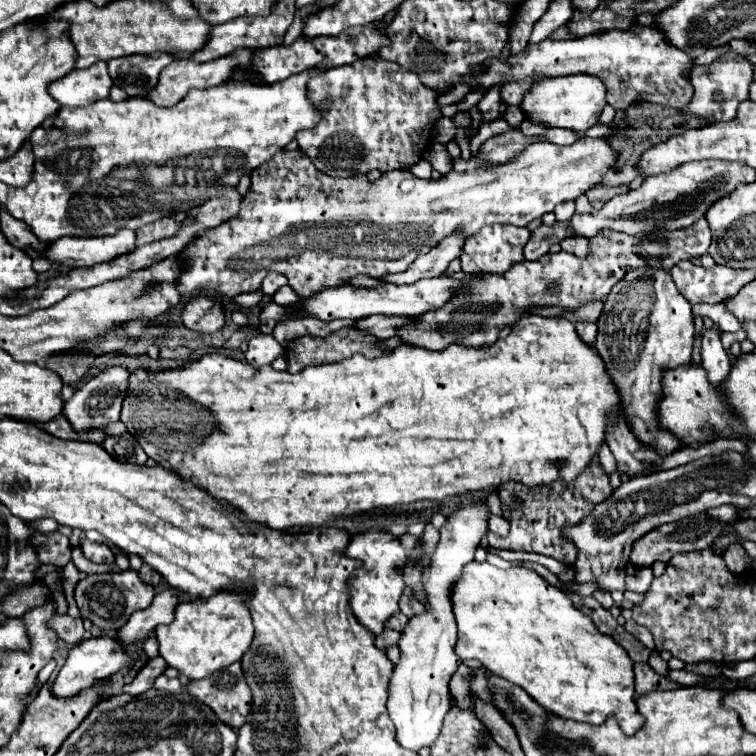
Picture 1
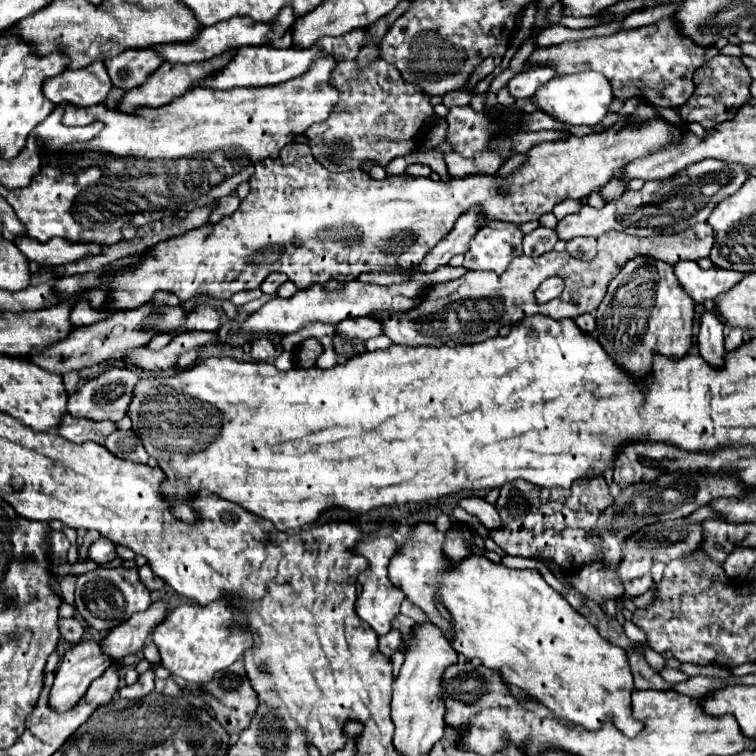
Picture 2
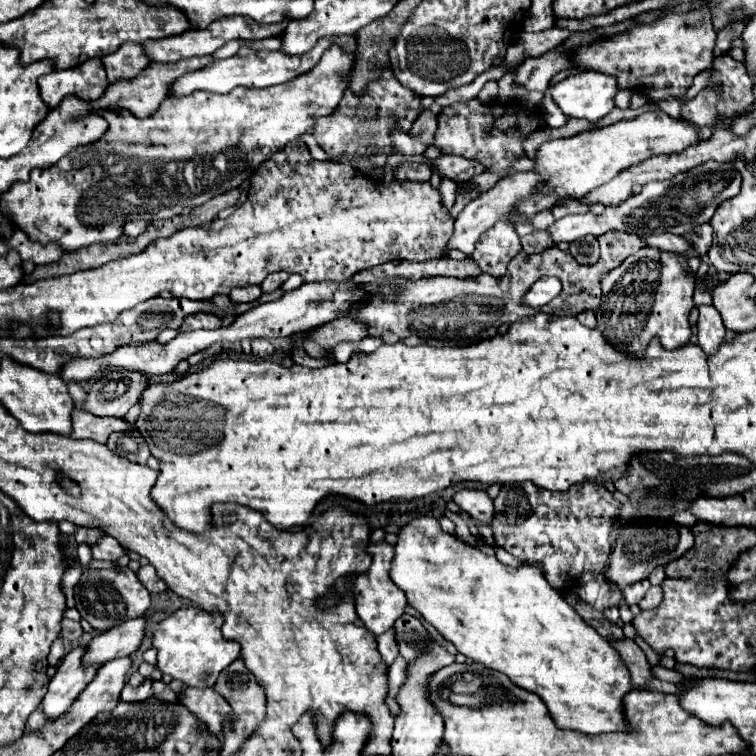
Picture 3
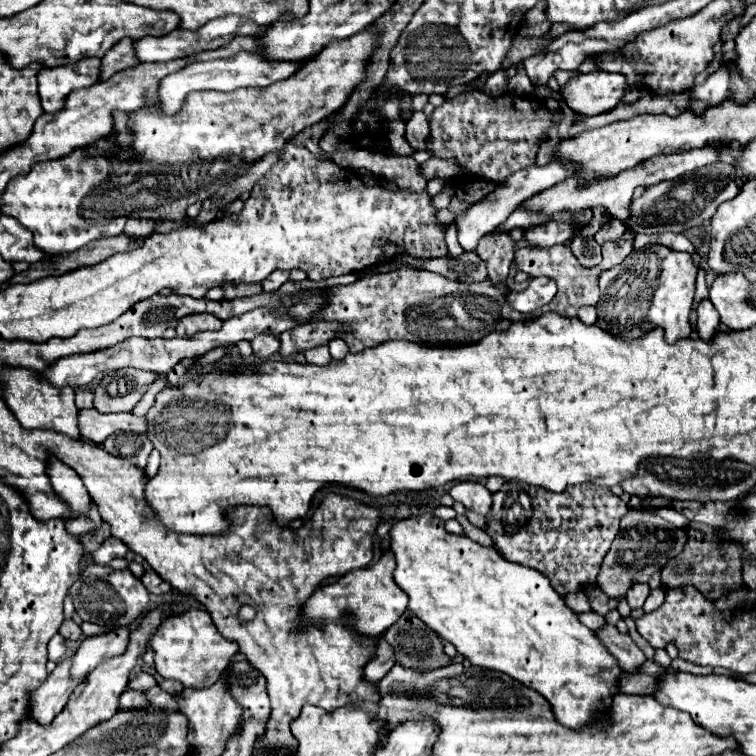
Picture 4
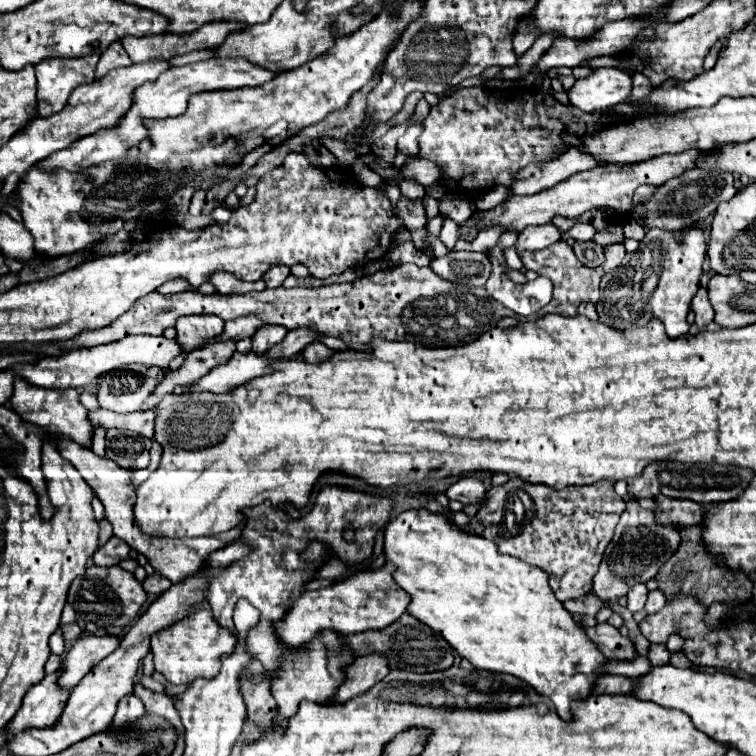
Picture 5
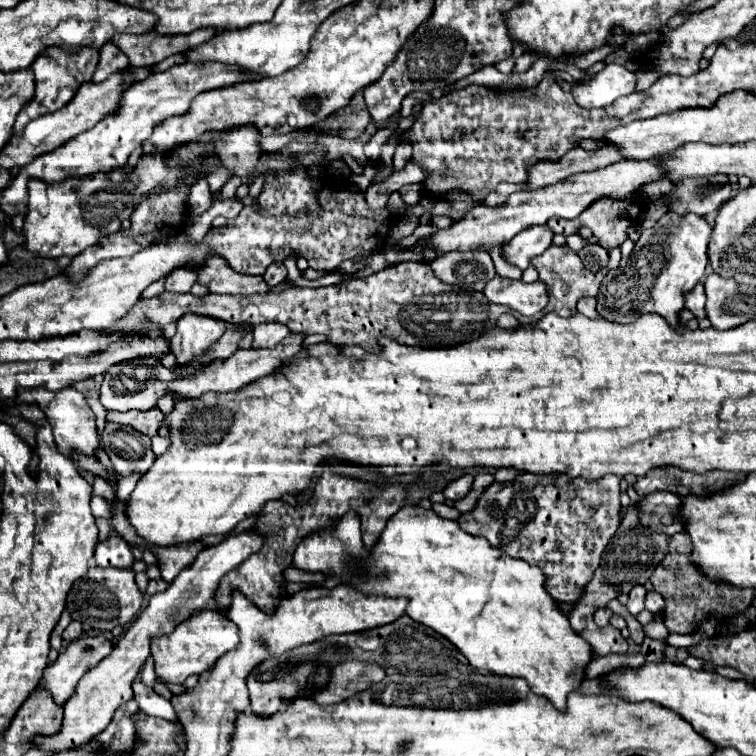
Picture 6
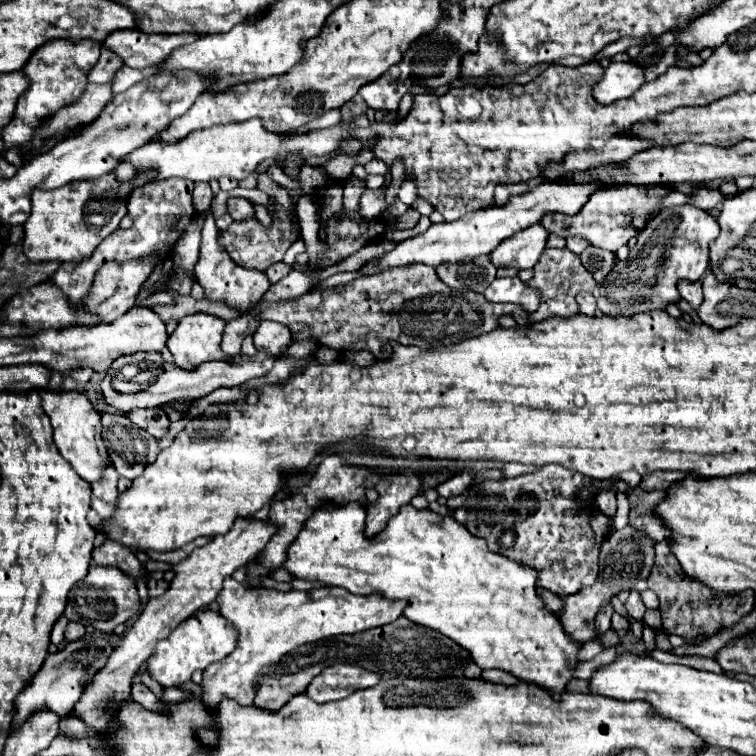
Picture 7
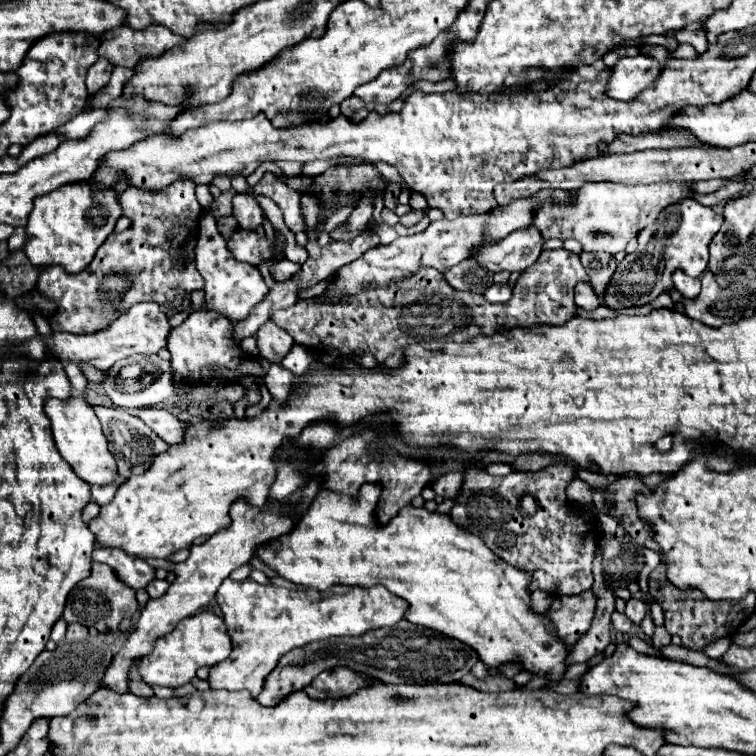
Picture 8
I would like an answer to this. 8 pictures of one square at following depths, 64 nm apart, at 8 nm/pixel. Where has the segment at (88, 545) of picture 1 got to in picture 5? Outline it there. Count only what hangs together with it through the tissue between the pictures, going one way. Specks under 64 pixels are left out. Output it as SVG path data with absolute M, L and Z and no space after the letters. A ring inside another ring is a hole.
M112 536L104 546L100 546L100 548L94 552L92 560L94 560L96 566L114 566L114 564L118 564L120 560L126 560L128 554L130 554L130 546L124 544L124 540Z

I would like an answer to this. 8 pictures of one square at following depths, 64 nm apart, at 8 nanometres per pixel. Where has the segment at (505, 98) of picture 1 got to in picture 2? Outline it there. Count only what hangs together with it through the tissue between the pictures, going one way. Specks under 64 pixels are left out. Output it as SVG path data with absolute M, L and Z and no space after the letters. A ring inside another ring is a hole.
M534 68L530 72L524 74L516 74L510 82L508 82L508 92L512 98L530 98L538 86L546 84L548 80L552 80L556 76L556 72L552 68Z

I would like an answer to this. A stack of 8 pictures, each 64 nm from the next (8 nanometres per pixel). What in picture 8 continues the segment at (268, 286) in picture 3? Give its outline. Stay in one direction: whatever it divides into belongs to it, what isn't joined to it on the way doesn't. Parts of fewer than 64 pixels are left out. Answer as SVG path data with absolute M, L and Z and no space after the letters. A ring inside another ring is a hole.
M280 258L280 260L276 260L276 262L270 266L270 274L272 274L272 278L274 278L276 282L290 280L298 270L300 270L300 266L294 264L294 262L290 262L290 260L286 260L286 258Z

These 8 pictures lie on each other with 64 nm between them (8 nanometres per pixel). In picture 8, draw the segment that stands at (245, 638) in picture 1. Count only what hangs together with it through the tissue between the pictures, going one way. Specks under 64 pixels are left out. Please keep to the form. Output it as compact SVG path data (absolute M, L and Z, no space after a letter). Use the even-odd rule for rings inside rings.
M198 612L194 616L188 616L176 624L176 628L158 638L152 654L144 656L138 664L140 676L146 684L160 684L160 686L170 686L178 688L188 684L194 676L196 670L202 666L214 666L228 658L232 650L232 640L228 636L228 628L220 616L214 612Z

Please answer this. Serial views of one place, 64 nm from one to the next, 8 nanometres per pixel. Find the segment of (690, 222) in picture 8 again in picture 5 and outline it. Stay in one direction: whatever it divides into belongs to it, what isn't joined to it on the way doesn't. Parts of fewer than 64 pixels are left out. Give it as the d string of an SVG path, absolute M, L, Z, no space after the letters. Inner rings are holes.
M652 228L642 238L636 252L630 252L620 262L618 270L602 276L600 300L596 304L600 322L616 330L632 330L644 326L648 320L656 318L666 326L668 338L680 338L688 334L686 316L690 312L692 296L698 292L698 282L702 276L702 264L706 256L704 232L698 228L682 230L684 244L674 242L674 232Z

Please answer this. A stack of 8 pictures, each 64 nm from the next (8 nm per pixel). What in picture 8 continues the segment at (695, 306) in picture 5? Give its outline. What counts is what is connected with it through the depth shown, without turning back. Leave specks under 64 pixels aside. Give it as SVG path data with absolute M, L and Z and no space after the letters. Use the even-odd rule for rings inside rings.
M674 272L674 284L676 284L676 290L684 296L684 298L696 298L700 294L700 280L698 278L690 278L686 276L684 272Z

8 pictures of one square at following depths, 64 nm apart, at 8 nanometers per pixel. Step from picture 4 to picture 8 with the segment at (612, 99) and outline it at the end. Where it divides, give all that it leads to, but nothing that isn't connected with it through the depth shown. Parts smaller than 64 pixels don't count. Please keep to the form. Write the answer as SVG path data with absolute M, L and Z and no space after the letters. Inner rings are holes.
M648 56L620 58L612 66L612 74L608 78L608 96L614 100L634 100L644 88L648 88L660 76L658 62Z

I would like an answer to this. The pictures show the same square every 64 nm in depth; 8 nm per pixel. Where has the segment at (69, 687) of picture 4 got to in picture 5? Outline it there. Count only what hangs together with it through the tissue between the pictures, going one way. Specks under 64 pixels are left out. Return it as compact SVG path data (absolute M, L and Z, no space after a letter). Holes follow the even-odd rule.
M60 670L48 674L24 696L22 708L8 726L10 736L20 734L26 728L48 728L58 720L68 700L68 692L58 686L58 678Z

